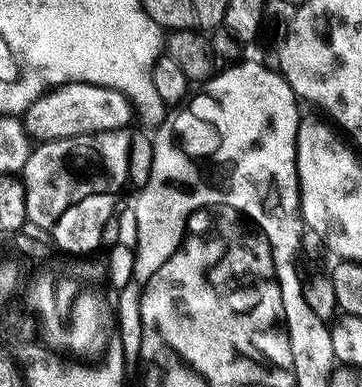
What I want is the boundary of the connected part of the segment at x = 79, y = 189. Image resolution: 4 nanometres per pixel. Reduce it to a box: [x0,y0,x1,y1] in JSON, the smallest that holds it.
[22,129,152,231]

